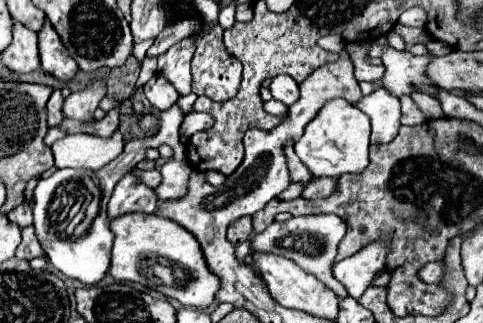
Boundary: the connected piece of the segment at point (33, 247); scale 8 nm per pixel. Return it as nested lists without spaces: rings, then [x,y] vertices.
[[[32,227],[22,229],[22,243],[16,249],[16,257],[30,261],[30,259],[41,256],[39,249],[41,248],[36,235],[34,235],[34,229]]]

